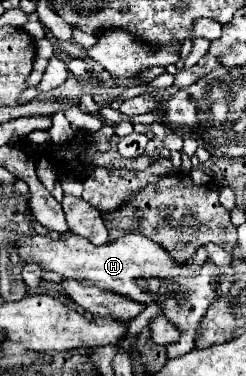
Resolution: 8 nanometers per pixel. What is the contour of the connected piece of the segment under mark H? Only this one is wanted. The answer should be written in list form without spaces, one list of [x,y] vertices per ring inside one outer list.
[[[30,234],[22,236],[16,242],[16,248],[22,262],[38,264],[42,270],[52,270],[64,278],[74,278],[82,284],[128,296],[140,304],[160,302],[164,314],[180,328],[178,344],[182,344],[182,354],[184,344],[188,350],[192,348],[190,344],[194,340],[198,322],[216,296],[218,274],[210,262],[206,262],[200,272],[188,272],[186,266],[174,264],[170,254],[162,246],[140,234],[126,234],[124,238],[104,246],[94,246],[88,238],[82,238],[78,234],[72,234],[68,240],[52,240],[48,236]]]

